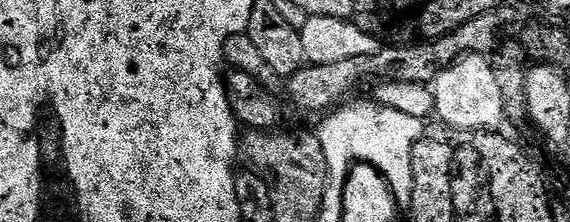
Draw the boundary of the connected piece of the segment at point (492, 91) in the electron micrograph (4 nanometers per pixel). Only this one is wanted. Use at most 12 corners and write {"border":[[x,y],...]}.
{"border":[[467,54],[431,83],[455,130],[496,131],[503,92],[488,57]]}

